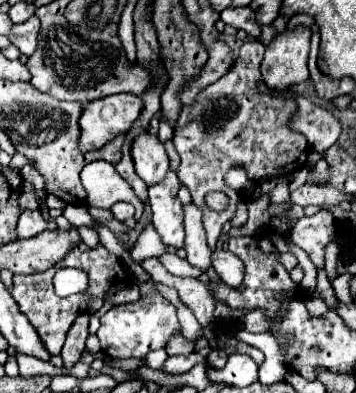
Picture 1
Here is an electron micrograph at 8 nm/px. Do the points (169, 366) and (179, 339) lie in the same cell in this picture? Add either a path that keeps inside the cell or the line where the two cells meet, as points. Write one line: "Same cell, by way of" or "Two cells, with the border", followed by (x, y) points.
Two cells, with the border (169, 357), (177, 356), (180, 354), (186, 355), (194, 351)

